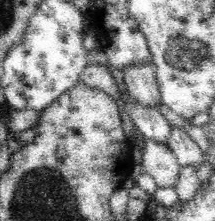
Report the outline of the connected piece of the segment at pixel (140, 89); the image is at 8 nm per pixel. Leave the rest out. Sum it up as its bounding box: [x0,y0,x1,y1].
[122,64,162,107]

